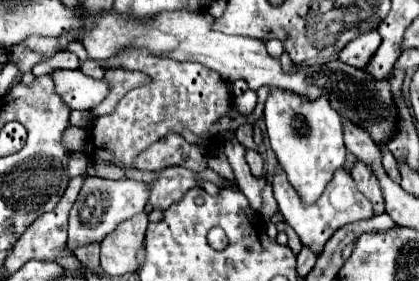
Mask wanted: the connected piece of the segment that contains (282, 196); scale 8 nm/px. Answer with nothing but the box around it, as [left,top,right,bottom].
[272,165,374,255]

